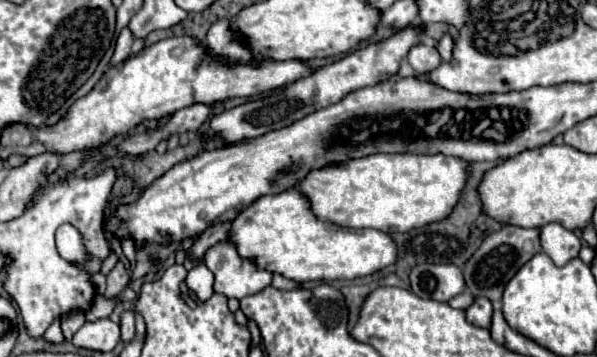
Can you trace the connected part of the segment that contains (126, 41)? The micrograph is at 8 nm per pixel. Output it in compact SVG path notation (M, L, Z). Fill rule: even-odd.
M124 28L124 30L120 32L120 36L118 36L118 40L116 40L116 50L114 50L114 56L112 56L112 60L110 60L110 66L112 66L112 64L118 64L118 62L122 62L122 60L126 60L126 58L130 56L132 40L134 40L134 38L132 38L130 30Z

